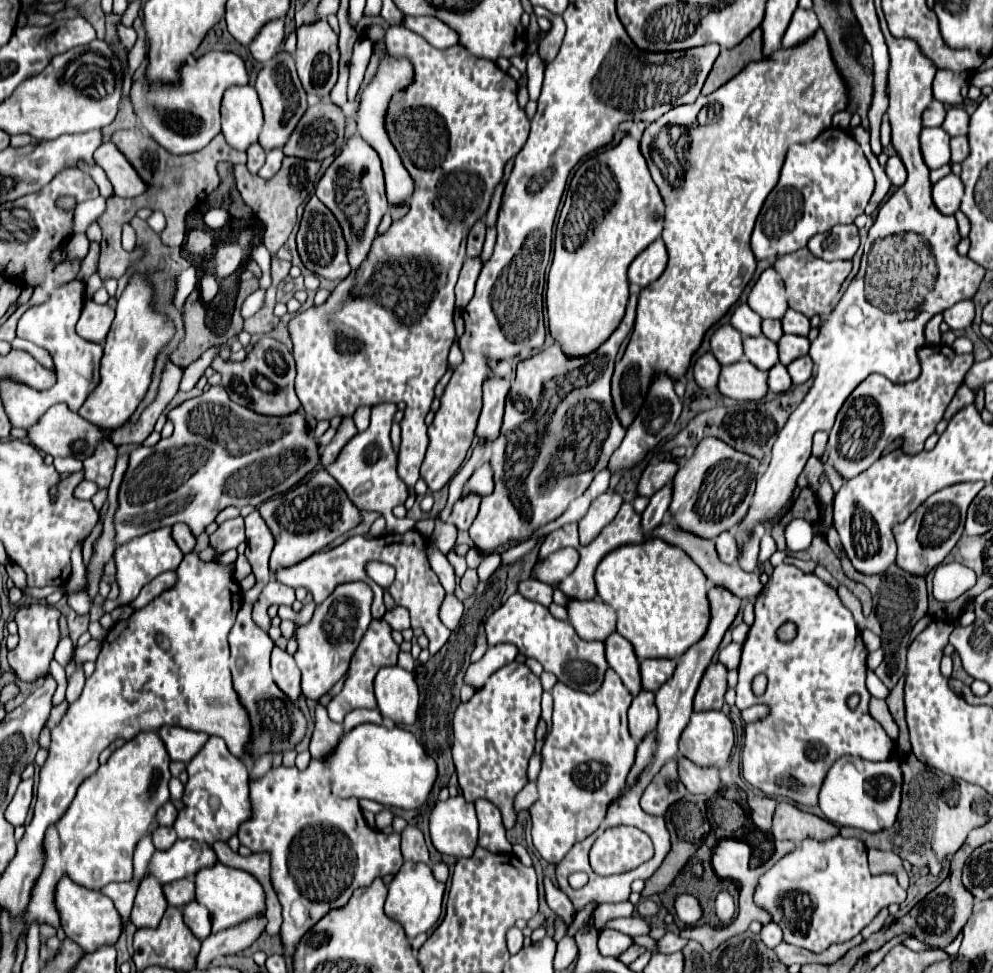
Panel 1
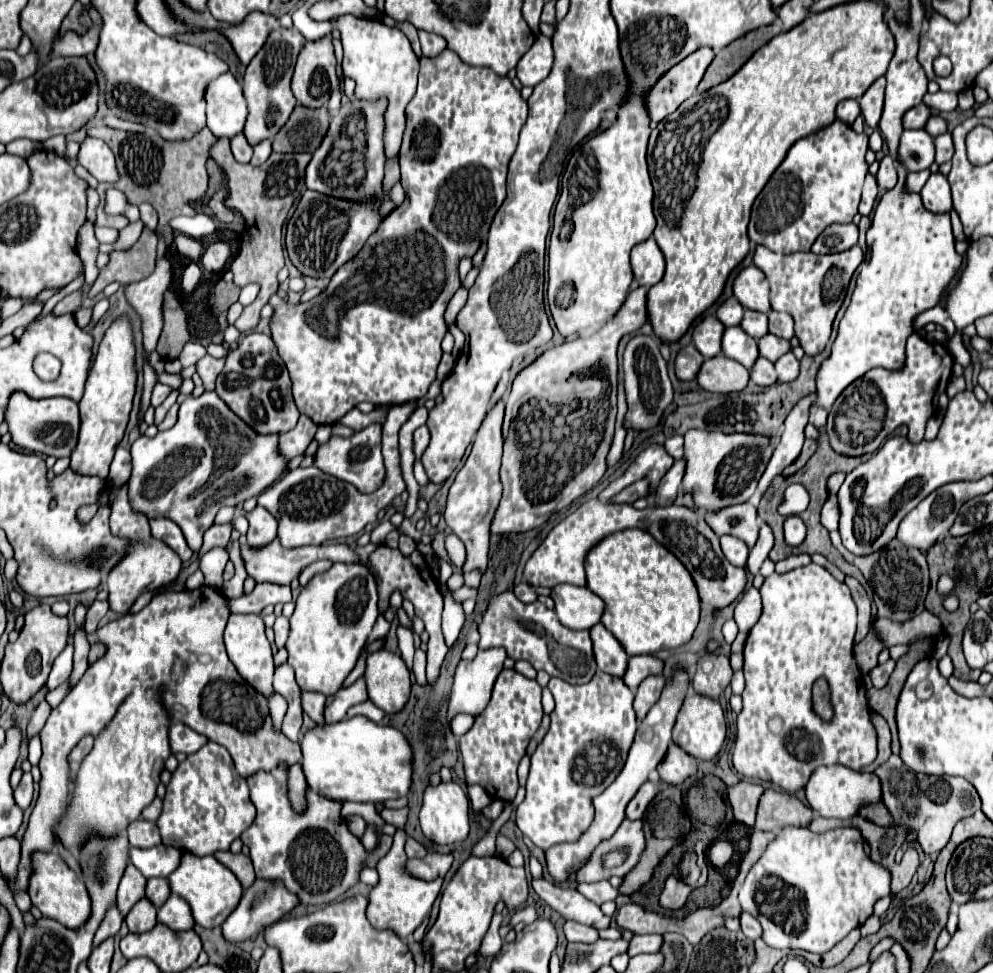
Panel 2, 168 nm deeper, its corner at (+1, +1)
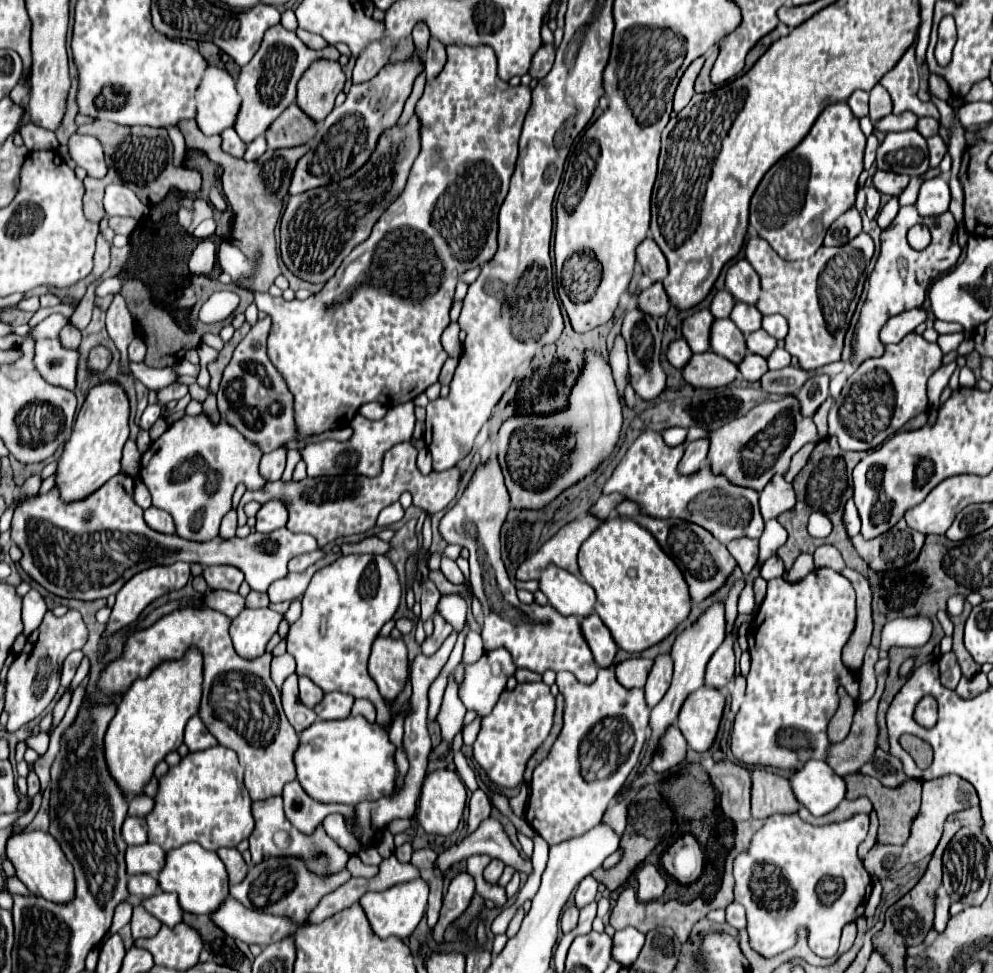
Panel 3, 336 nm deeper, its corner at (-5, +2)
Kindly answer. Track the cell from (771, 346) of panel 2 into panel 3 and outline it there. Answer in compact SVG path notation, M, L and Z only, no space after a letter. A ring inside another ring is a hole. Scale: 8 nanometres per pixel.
M764 329L760 331L754 331L746 337L746 343L748 343L748 351L750 353L756 353L756 355L762 355L762 357L768 357L774 349L776 349L776 339L766 335Z

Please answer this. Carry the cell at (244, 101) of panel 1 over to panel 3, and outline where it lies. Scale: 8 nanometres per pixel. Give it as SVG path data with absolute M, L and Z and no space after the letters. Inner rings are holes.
M218 67L206 69L202 85L198 87L198 115L196 115L196 123L202 129L202 133L220 135L226 127L234 127L240 105L242 105L242 99L236 91L236 81L232 79L232 75Z

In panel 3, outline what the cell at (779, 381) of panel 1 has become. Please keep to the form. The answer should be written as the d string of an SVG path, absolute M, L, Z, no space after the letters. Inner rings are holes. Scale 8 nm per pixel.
M746 353L746 359L738 367L746 381L760 381L762 375L768 371L768 361L762 355Z

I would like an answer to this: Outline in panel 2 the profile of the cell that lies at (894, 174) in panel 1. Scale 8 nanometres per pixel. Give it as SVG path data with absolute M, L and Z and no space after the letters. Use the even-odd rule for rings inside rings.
M890 156L882 158L880 170L876 174L876 182L878 182L878 188L882 188L882 190L892 190L896 186L896 168L894 168L894 162Z

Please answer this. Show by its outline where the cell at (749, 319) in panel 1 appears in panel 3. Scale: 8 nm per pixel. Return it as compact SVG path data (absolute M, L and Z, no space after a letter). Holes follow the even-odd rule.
M724 289L724 291L718 291L718 293L714 295L712 305L710 305L710 311L712 311L712 315L714 315L716 319L724 319L724 317L730 317L734 305L736 305L734 297L730 295L730 291Z

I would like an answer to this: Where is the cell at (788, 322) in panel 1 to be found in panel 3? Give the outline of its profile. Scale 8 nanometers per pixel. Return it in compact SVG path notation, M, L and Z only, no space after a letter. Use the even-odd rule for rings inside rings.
M766 315L762 319L762 329L776 339L784 339L788 335L788 321L782 315Z

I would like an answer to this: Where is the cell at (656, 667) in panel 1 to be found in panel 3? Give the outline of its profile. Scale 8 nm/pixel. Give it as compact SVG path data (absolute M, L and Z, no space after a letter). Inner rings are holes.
M642 657L626 659L616 665L616 679L620 685L628 689L634 689L634 687L642 689L652 665L654 665L652 659L642 659Z

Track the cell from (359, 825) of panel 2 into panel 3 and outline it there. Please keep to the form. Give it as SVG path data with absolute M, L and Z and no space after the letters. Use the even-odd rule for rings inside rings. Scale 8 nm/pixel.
M290 781L284 787L282 797L284 797L284 813L286 813L288 821L302 833L312 833L316 829L316 825L322 823L322 819L330 813L340 813L347 821L355 815L354 807L324 805L324 803L314 801L310 795L304 793L304 789L298 781Z

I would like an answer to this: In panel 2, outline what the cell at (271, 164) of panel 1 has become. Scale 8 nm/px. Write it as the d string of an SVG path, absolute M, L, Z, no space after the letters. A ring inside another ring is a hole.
M264 140L264 142L256 144L250 164L252 164L252 166L260 166L260 164L270 156L270 152L272 152L272 142L270 142L270 140Z

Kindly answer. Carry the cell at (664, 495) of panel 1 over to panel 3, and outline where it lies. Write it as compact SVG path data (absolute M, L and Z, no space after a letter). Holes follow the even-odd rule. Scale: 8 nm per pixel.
M698 439L698 441L692 441L688 443L686 451L684 451L684 457L682 461L678 463L678 473L680 475L692 475L698 471L698 467L702 467L704 459L706 459L706 439Z

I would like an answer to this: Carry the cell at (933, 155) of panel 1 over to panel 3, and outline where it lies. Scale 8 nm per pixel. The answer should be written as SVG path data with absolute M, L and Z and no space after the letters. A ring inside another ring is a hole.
M916 129L888 133L886 139L878 145L876 165L884 171L920 177L930 169L930 153L926 139Z

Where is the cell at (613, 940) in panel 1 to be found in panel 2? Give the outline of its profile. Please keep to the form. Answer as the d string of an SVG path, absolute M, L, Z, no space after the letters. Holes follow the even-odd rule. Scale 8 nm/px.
M566 920L564 924L564 934L568 938L568 942L596 942L598 940L598 930L578 924L574 920Z

